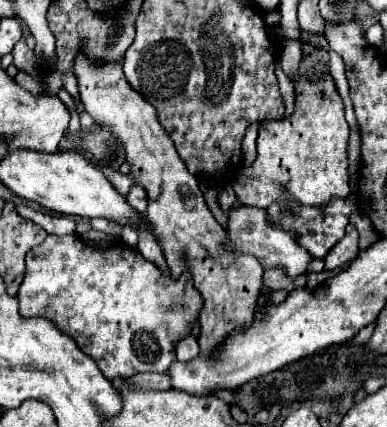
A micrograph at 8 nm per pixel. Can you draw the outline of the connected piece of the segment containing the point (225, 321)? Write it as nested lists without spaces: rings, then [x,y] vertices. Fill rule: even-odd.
[[[80,49],[72,71],[78,79],[80,99],[88,115],[98,125],[112,131],[116,141],[126,151],[126,163],[130,165],[128,175],[134,179],[134,185],[142,187],[148,195],[146,217],[158,245],[162,247],[170,273],[178,277],[182,271],[190,271],[194,287],[204,297],[204,307],[198,319],[202,335],[198,341],[202,355],[208,355],[224,339],[224,335],[228,335],[234,327],[246,327],[246,323],[254,317],[264,269],[252,255],[228,255],[222,251],[224,229],[206,207],[198,179],[186,169],[174,149],[174,143],[170,143],[170,137],[162,131],[162,125],[154,115],[154,107],[126,81],[122,61],[98,63]]]

